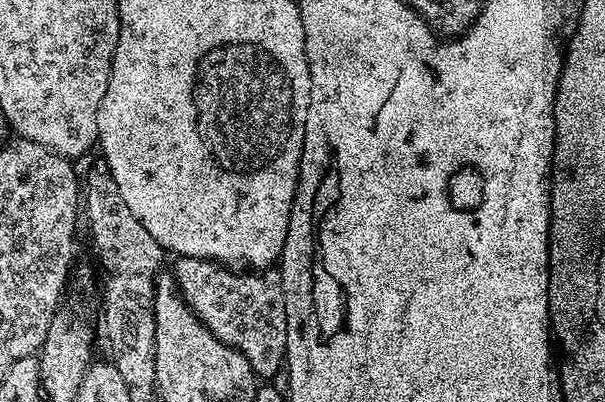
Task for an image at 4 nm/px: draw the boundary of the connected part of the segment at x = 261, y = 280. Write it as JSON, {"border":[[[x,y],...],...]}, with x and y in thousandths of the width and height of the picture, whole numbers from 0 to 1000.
{"border":[[[349,642],[289,644],[288,689],[298,739],[360,846],[383,861],[413,905],[425,943],[450,945],[473,910],[473,746],[461,669],[392,677]]]}

